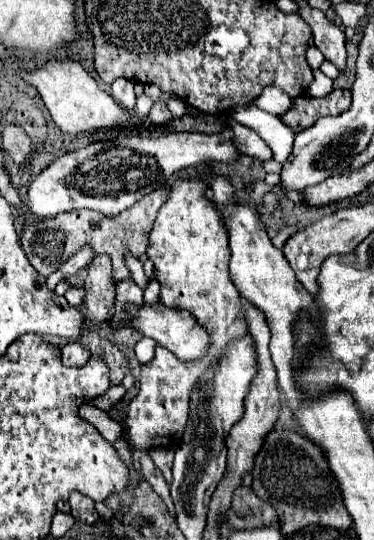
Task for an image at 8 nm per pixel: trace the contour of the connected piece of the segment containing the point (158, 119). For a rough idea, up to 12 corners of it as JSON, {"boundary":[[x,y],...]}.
{"boundary":[[155,102],[149,112],[150,122],[167,125],[173,116],[163,102]]}

